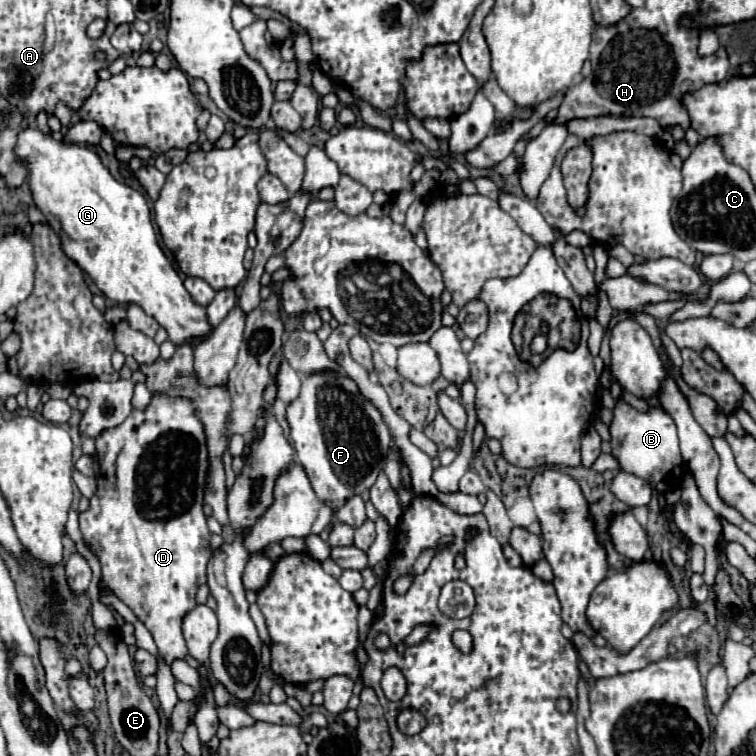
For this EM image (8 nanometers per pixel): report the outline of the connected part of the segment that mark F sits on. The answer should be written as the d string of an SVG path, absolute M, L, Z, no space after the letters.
M321 372L303 378L301 394L287 406L287 422L297 452L297 462L305 468L319 500L337 510L347 498L369 490L381 462L391 446L391 434L381 412L359 392L357 384L341 372Z

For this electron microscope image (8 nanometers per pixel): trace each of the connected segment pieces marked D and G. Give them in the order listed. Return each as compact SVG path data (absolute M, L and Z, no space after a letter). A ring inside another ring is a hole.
M157 394L147 410L133 410L123 424L101 432L95 444L101 468L95 476L97 492L91 498L91 506L79 514L83 540L101 562L103 582L139 616L153 634L161 656L171 664L175 658L187 656L181 622L183 616L197 606L195 592L207 582L205 568L209 556L213 556L209 546L211 532L203 514L205 472L209 468L203 426L189 400Z
M33 128L19 134L15 152L19 158L27 160L33 200L49 220L49 226L61 238L65 254L89 274L89 278L109 300L119 304L139 304L159 322L159 326L167 330L169 340L175 346L201 344L211 336L213 326L209 324L205 306L193 302L183 286L183 280L157 242L157 234L151 224L151 210L143 194L125 184L119 184L93 150L79 144L57 142L51 134L41 134Z

